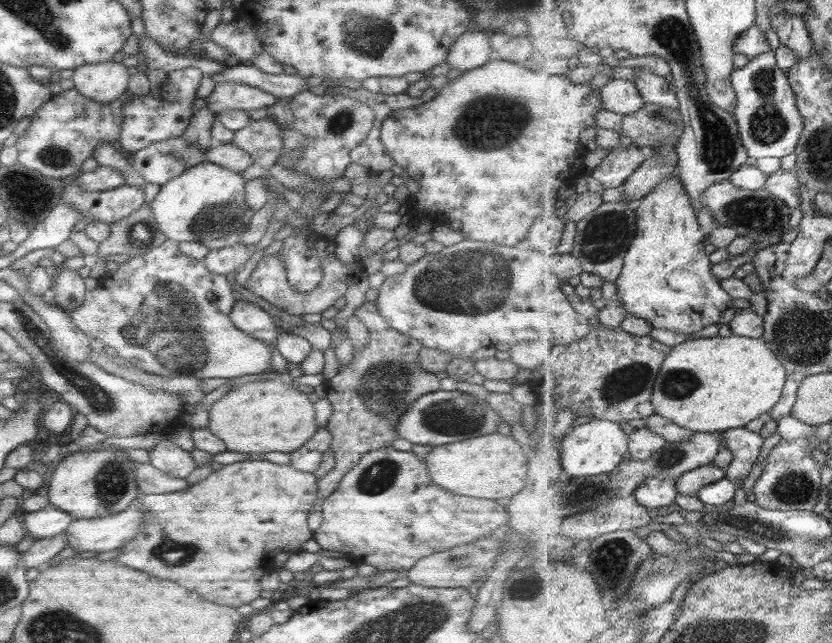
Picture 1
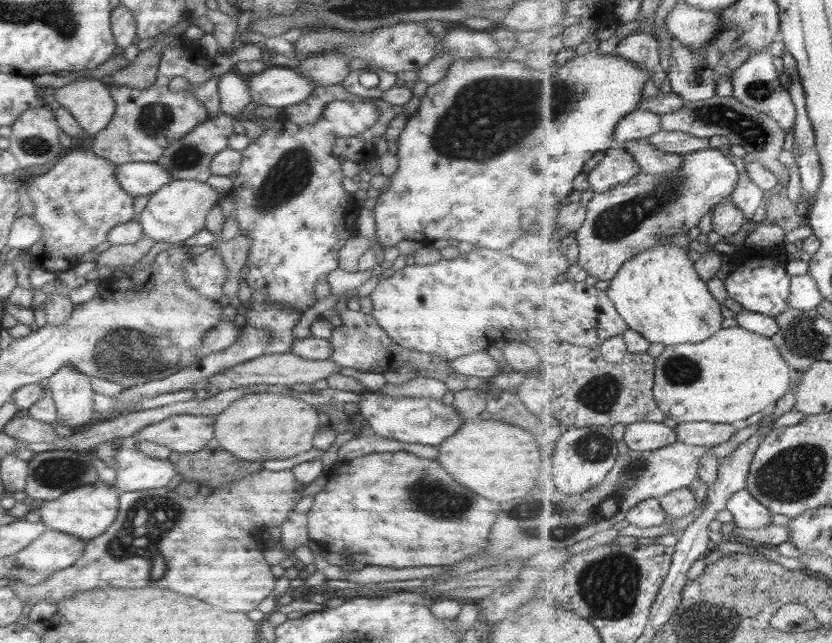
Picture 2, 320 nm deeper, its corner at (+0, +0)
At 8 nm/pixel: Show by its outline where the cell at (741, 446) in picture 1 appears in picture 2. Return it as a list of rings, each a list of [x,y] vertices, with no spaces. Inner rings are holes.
[[[678,423],[675,427],[679,442],[691,445],[719,447],[731,442],[740,426],[715,423]]]

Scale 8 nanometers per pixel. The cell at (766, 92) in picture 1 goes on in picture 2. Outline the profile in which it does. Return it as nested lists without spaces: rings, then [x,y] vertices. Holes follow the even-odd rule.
[[[766,48],[764,52],[752,54],[745,64],[732,71],[730,77],[734,86],[734,97],[743,104],[772,116],[789,132],[796,124],[798,109],[789,89],[785,90],[779,82],[779,73],[777,73],[777,68],[773,64],[773,58],[774,56]]]

